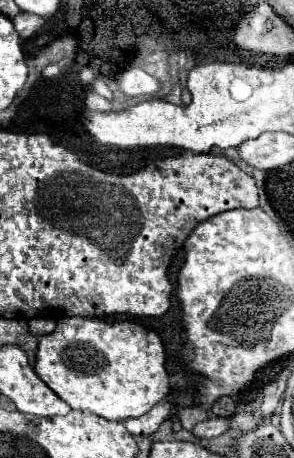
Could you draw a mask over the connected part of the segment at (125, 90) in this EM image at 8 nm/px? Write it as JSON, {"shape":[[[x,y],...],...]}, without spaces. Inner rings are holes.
{"shape":[[[130,66],[130,68],[122,70],[120,74],[116,74],[114,82],[118,86],[118,92],[124,96],[130,96],[130,98],[152,94],[160,88],[160,84],[154,76],[146,74],[144,70],[140,70],[136,66]]]}

